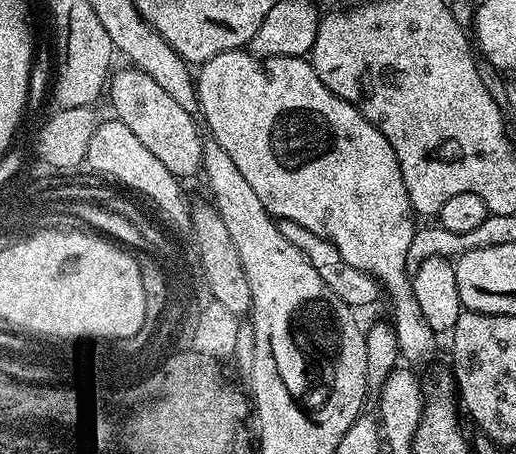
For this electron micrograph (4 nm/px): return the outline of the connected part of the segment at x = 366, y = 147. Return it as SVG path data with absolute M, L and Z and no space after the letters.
M238 49L219 53L208 59L206 63L200 64L195 78L197 80L199 111L202 116L205 114L206 124L204 123L204 126L207 131L207 126L209 126L208 134L216 143L223 145L223 149L227 149L231 161L235 161L239 173L243 173L243 178L251 184L251 189L255 189L259 201L263 201L263 205L268 209L270 215L278 221L282 219L295 221L295 225L303 225L303 229L311 229L311 233L319 233L319 237L331 241L331 245L335 245L335 249L339 249L339 253L343 257L343 261L347 261L347 265L355 265L355 269L363 269L363 273L372 275L383 288L384 294L386 291L393 298L393 307L397 312L391 316L391 322L395 329L395 337L399 341L401 359L409 365L427 362L437 347L438 336L431 329L431 325L427 325L427 317L423 317L423 309L419 306L419 301L415 301L412 278L405 271L407 251L411 246L415 230L415 223L413 223L415 212L407 197L407 185L403 185L403 173L399 169L395 149L391 149L391 141L387 141L387 137L383 137L383 133L379 133L379 129L375 129L375 125L371 125L371 121L367 121L367 117L363 117L363 113L359 113L359 109L355 105L351 105L347 101L343 101L343 97L331 93L327 89L327 85L323 85L323 81L319 81L319 73L315 73L312 62L305 57L267 57L262 59L261 56L253 54L248 49Z

